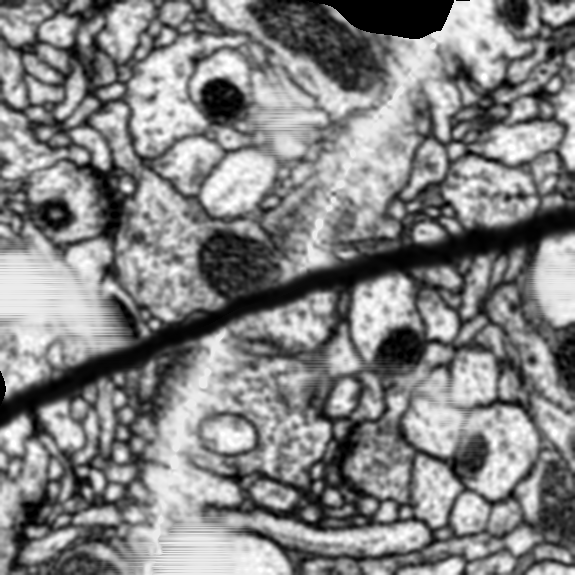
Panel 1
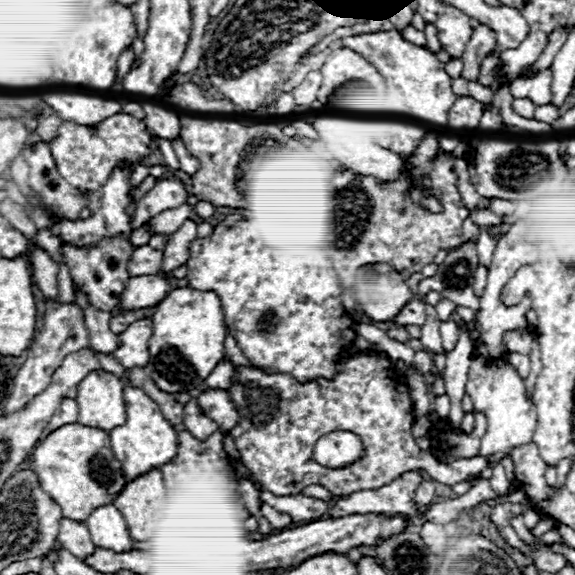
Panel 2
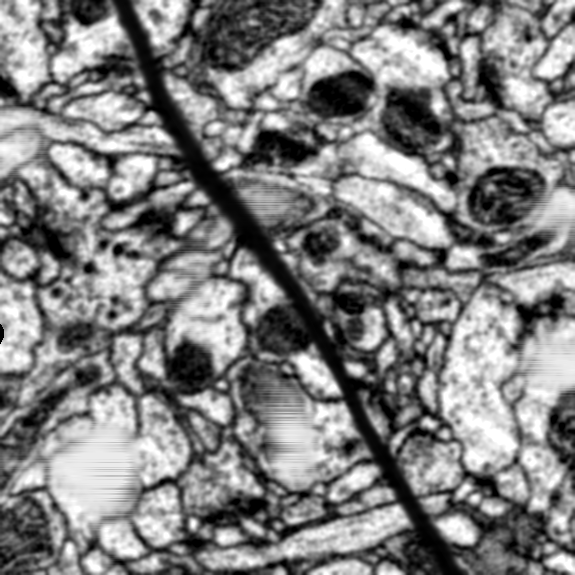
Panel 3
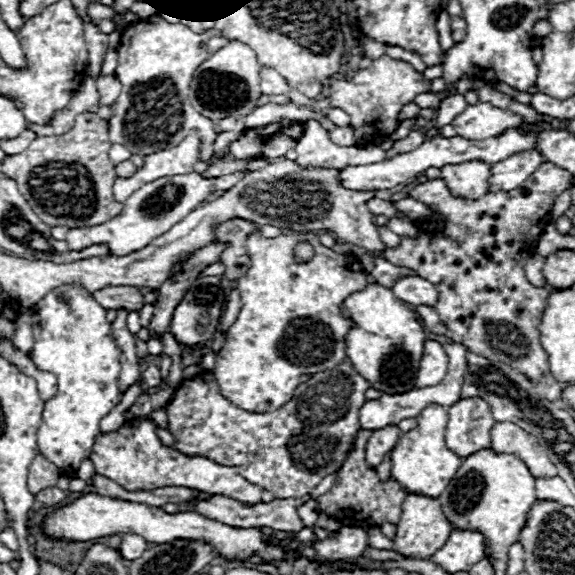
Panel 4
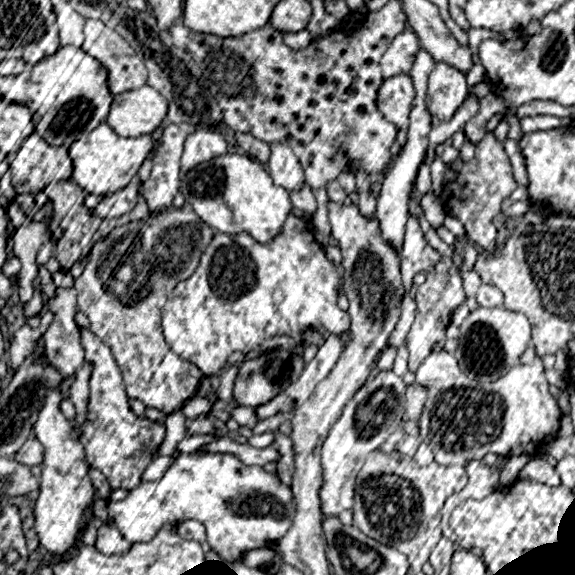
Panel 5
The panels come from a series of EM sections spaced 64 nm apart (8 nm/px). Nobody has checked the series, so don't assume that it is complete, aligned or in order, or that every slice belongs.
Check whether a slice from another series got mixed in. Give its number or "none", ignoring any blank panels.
none

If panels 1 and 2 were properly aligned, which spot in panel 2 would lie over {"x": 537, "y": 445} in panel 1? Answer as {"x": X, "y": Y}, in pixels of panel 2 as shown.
{"x": 36, "y": 458}

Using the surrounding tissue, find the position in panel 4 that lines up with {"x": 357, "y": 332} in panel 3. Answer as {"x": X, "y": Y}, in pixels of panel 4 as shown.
{"x": 201, "y": 323}

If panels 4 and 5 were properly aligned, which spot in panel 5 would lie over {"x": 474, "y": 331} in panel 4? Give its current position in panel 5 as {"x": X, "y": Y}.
{"x": 237, "y": 102}

